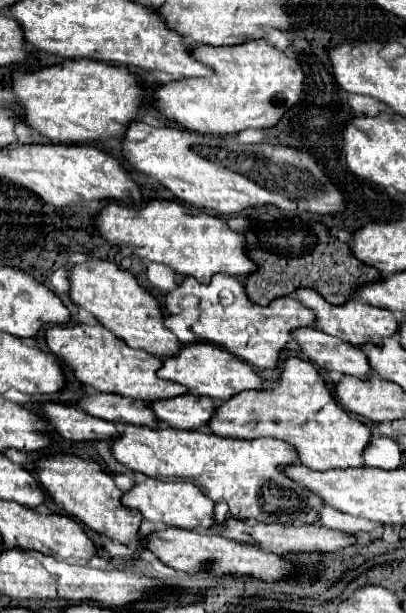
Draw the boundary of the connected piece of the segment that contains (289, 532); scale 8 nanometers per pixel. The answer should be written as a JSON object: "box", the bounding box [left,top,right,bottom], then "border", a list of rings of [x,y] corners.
{"box":[220,519,356,553],"border":[[[228,519],[226,521],[226,527],[224,531],[220,533],[224,537],[230,537],[230,539],[238,539],[240,543],[254,543],[262,549],[268,549],[268,551],[276,551],[276,553],[338,553],[350,545],[356,543],[354,535],[350,533],[342,533],[342,531],[334,531],[334,529],[328,529],[328,527],[322,527],[322,525],[302,525],[302,527],[296,527],[296,525],[282,525],[282,523],[256,523],[256,525],[248,525],[244,521],[238,521],[238,519]]]}

